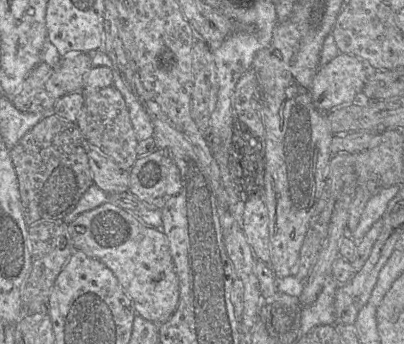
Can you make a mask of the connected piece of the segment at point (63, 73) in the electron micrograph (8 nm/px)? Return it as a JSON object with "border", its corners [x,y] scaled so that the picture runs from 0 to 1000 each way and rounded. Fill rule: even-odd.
{"border":[[[220,154],[151,166],[111,247],[114,270],[144,291],[166,273],[205,267],[210,224],[228,195]]]}

